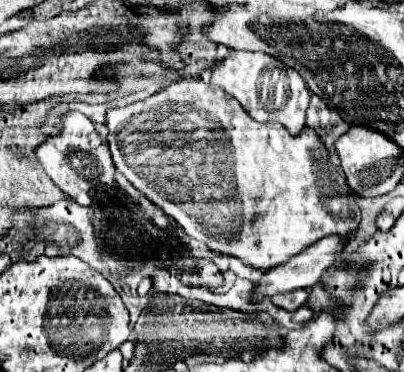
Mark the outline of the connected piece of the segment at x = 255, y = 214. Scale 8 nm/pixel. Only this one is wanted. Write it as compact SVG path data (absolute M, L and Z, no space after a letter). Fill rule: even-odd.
M179 78L167 88L129 108L119 108L119 112L109 110L105 126L109 128L107 144L115 168L139 192L155 202L167 216L177 220L187 236L207 242L213 250L233 254L249 266L263 270L279 266L287 258L299 254L309 244L317 242L319 238L329 234L351 236L353 230L359 226L359 206L347 190L347 180L343 180L343 174L329 164L329 152L315 128L305 126L299 136L293 136L279 122L257 122L247 116L245 108L235 98L201 78ZM187 104L189 110L197 112L197 120L195 116L189 116L189 134L153 134L151 138L147 136L139 140L147 142L147 146L143 148L115 148L117 130L125 128L131 132L147 132L153 126L153 114L157 114L157 110L165 106Z

